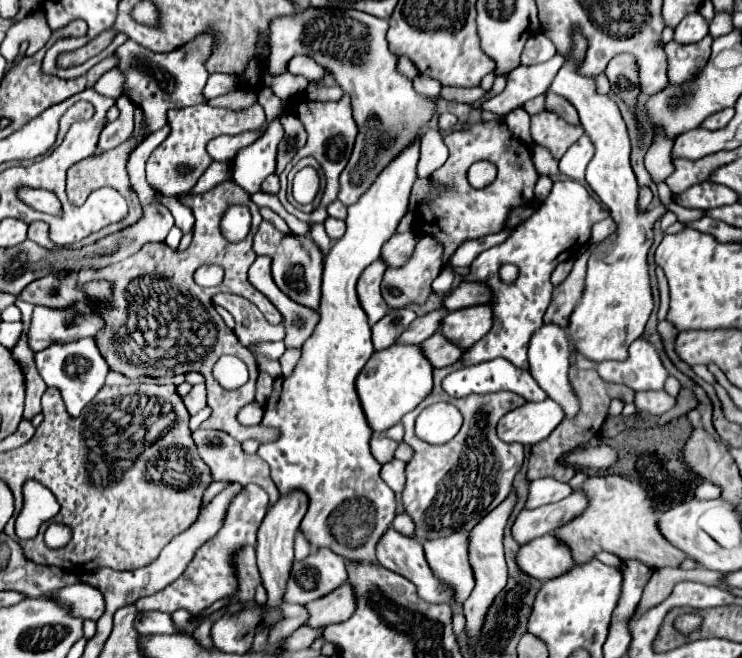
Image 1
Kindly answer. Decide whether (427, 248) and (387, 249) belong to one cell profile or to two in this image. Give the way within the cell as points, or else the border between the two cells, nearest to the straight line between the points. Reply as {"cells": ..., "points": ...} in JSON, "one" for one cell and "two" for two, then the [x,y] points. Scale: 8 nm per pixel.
{"cells":"two","points":[[387,267],[400,267],[402,264],[405,264],[414,253],[414,248],[421,236]]}

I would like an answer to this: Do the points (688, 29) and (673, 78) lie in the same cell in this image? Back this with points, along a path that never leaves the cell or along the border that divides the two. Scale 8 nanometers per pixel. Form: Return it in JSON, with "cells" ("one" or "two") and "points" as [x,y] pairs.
{"cells":"two","points":[[672,41],[677,42],[678,44],[695,44],[700,42],[702,38],[705,38],[707,35],[709,35]]}

